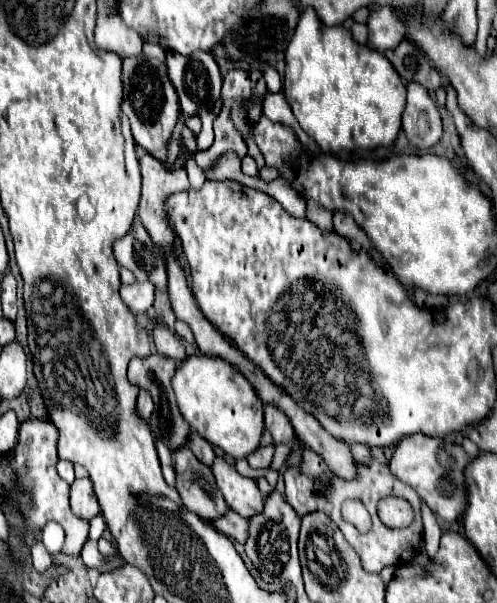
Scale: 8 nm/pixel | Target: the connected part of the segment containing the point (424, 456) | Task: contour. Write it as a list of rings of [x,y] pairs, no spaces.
[[[412,434],[404,438],[390,460],[390,470],[396,474],[404,484],[412,486],[416,494],[432,508],[434,514],[444,518],[446,522],[456,522],[464,510],[466,510],[466,478],[464,470],[470,464],[470,456],[464,452],[460,444],[444,442],[444,448],[440,452],[440,440],[426,434]]]

